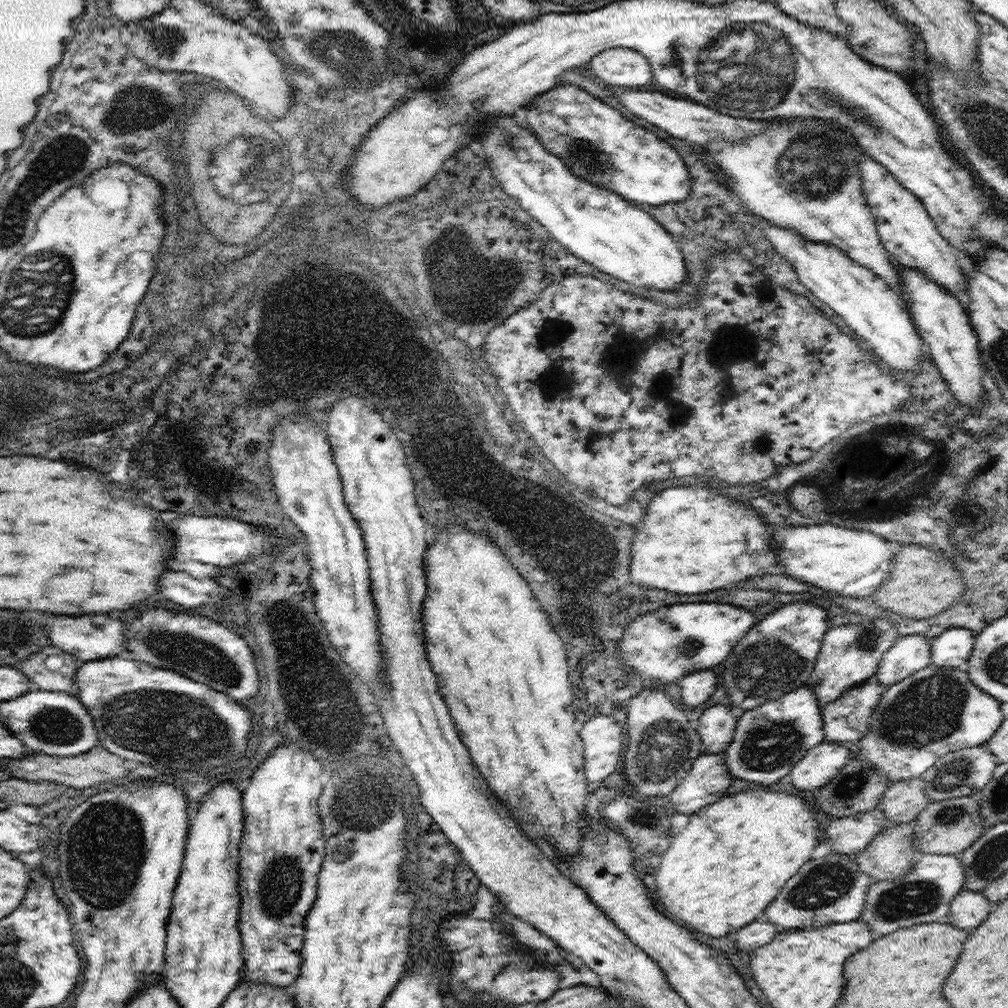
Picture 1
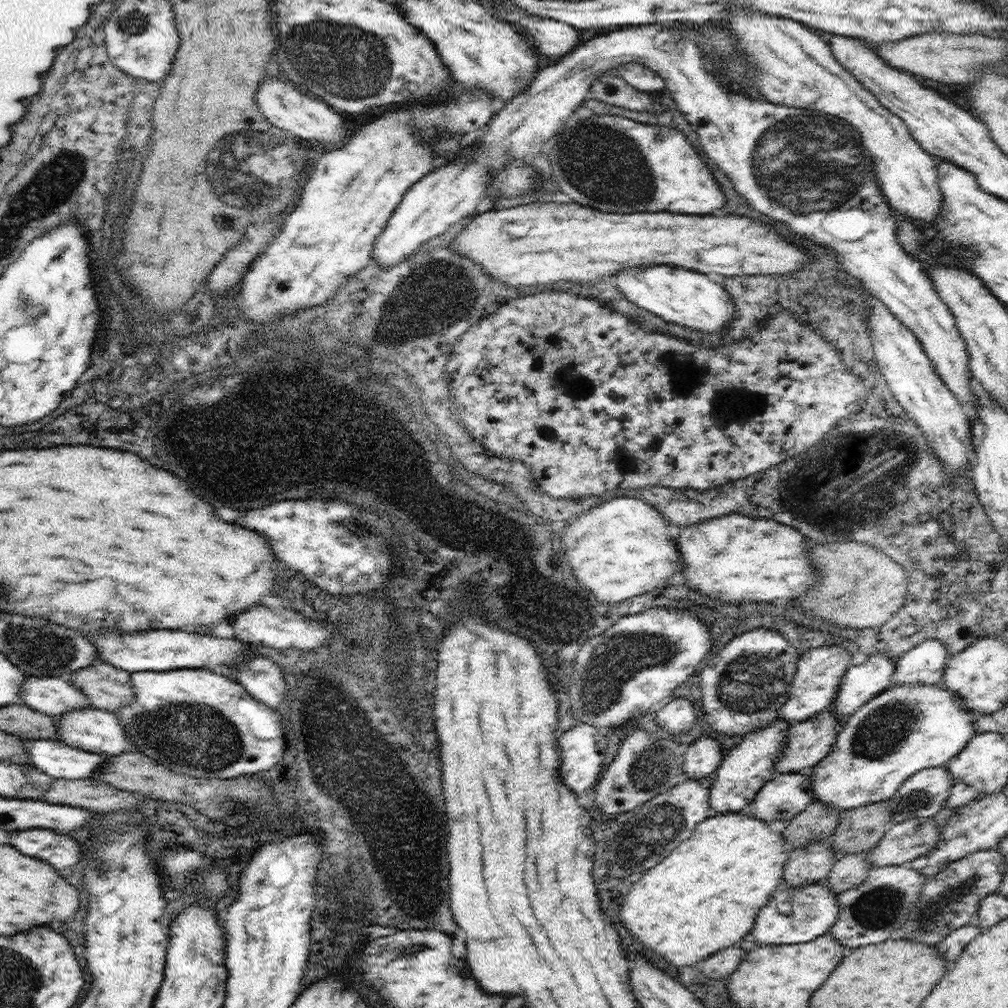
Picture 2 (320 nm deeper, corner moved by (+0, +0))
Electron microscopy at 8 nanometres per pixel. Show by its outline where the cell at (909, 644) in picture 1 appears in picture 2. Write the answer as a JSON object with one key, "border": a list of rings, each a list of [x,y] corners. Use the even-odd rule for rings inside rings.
{"border":[[[877,652],[870,655],[865,663],[850,664],[831,704],[837,720],[844,722],[864,703],[883,693],[893,682],[895,662],[885,652]]]}

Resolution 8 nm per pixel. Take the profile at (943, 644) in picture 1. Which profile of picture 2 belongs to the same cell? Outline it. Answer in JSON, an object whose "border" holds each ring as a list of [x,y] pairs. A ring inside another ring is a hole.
{"border":[[[937,638],[926,639],[895,662],[893,682],[895,686],[919,684],[942,685],[947,650]]]}

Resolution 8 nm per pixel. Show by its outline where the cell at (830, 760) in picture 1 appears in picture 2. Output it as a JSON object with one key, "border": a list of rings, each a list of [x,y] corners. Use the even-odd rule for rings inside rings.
{"border":[[[782,772],[770,778],[753,798],[751,816],[772,824],[776,820],[790,820],[802,812],[815,798],[810,775],[799,772]]]}

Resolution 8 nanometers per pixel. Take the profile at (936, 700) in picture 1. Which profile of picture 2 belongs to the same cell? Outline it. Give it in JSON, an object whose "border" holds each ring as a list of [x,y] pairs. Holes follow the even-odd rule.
{"border":[[[919,684],[918,686],[895,686],[864,703],[856,713],[847,717],[832,750],[814,767],[810,774],[813,794],[819,801],[850,810],[870,803],[886,802],[892,798],[909,776],[925,768],[948,765],[960,754],[965,744],[974,736],[972,711],[961,698],[948,690],[944,684]]]}

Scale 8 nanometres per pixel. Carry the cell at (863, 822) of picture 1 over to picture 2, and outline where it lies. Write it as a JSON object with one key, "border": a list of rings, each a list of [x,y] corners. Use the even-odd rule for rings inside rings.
{"border":[[[817,840],[808,846],[789,850],[783,868],[783,881],[790,886],[804,887],[826,880],[832,865],[838,860],[831,841]]]}

